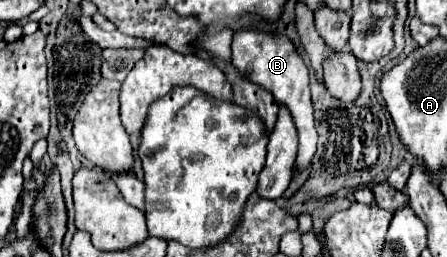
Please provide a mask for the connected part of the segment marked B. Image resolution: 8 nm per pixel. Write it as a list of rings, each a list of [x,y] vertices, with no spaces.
[[[241,29],[233,33],[233,45],[231,45],[231,61],[235,67],[245,73],[253,83],[261,85],[263,89],[269,89],[277,103],[283,103],[289,107],[297,131],[299,131],[299,155],[295,169],[305,169],[313,155],[317,145],[317,129],[313,121],[313,103],[311,103],[311,91],[309,91],[309,69],[303,63],[301,55],[297,53],[293,41],[285,35],[271,35],[261,33],[253,29]]]

